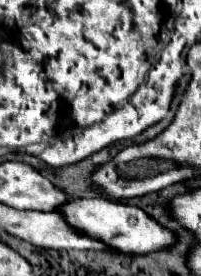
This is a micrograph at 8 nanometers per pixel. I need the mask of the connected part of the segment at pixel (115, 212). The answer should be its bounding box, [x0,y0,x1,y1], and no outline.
[57,197,173,255]

